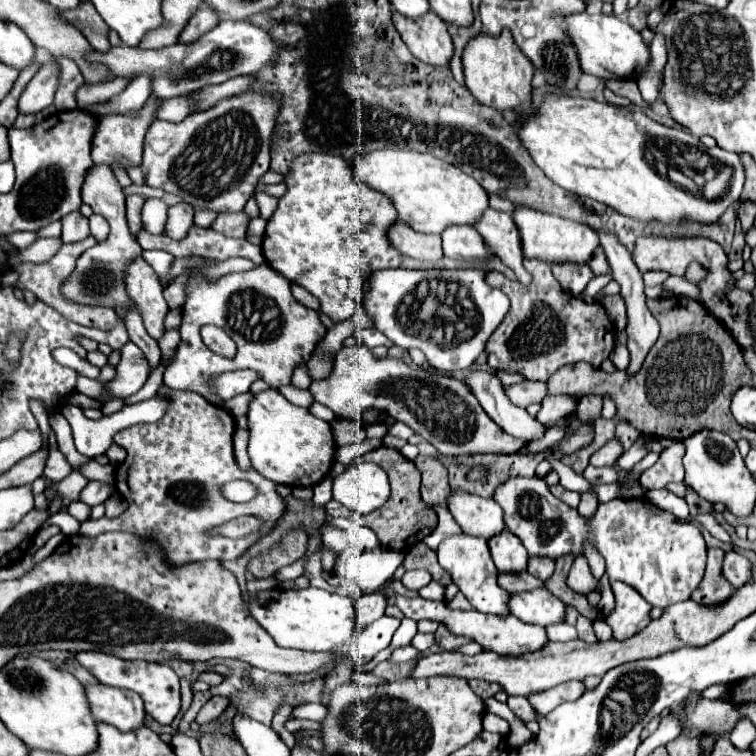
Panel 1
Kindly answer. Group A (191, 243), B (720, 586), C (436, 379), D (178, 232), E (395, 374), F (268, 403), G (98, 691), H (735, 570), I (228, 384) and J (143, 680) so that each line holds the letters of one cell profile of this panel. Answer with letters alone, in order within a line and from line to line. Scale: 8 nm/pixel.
A
B
C E
D
F
G
H
I
J

